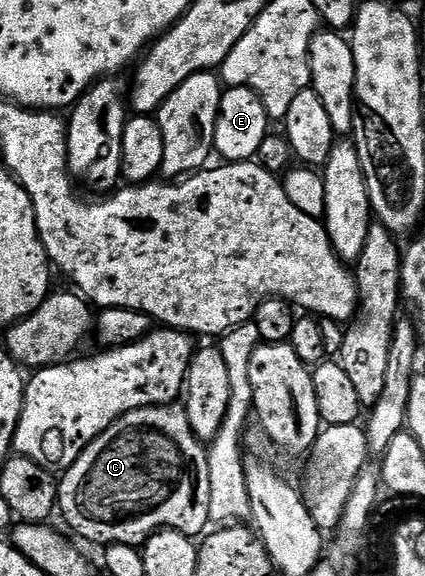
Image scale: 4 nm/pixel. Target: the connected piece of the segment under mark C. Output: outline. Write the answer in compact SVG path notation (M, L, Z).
M184 405L132 410L85 447L79 460L60 475L59 514L79 537L101 542L102 547L127 544L141 548L158 530L204 535L211 508L208 459L206 443L193 434Z

